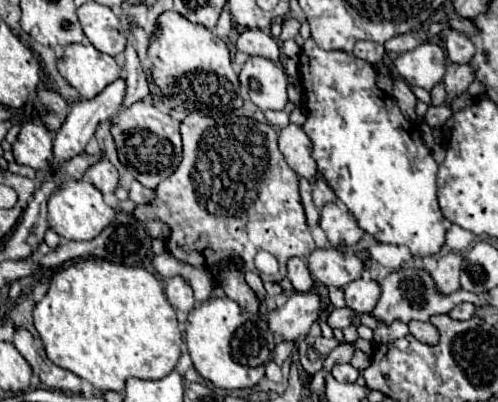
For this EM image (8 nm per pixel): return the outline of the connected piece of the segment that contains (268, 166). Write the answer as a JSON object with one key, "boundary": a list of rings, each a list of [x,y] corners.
{"boundary":[[[190,112],[184,122],[180,124],[180,134],[182,134],[182,162],[178,164],[178,168],[158,184],[156,188],[156,200],[152,204],[146,204],[146,206],[138,206],[134,210],[134,216],[140,220],[140,222],[148,222],[148,220],[162,220],[162,222],[168,222],[170,228],[172,228],[172,236],[168,240],[168,250],[174,258],[182,260],[182,262],[188,262],[188,264],[194,264],[194,266],[204,266],[208,268],[216,280],[218,280],[218,286],[224,290],[224,294],[228,298],[234,298],[244,310],[254,310],[258,312],[258,300],[256,300],[256,294],[248,288],[248,284],[244,282],[244,274],[238,266],[238,262],[234,258],[240,258],[244,262],[244,266],[252,272],[258,272],[256,266],[254,266],[254,256],[258,250],[266,250],[270,254],[274,254],[274,258],[278,260],[280,264],[280,270],[276,276],[270,276],[272,282],[280,282],[284,276],[286,276],[286,262],[288,258],[292,256],[298,256],[298,258],[308,258],[310,252],[316,248],[314,240],[312,240],[312,234],[310,234],[310,228],[306,226],[306,216],[304,216],[304,210],[302,210],[302,202],[300,202],[300,194],[298,194],[298,174],[286,164],[282,152],[278,150],[278,132],[274,126],[266,124],[266,122],[258,122],[258,120],[252,120],[252,118],[246,118],[246,116],[224,116],[224,118],[210,118],[210,116],[202,116],[200,112]]]}

